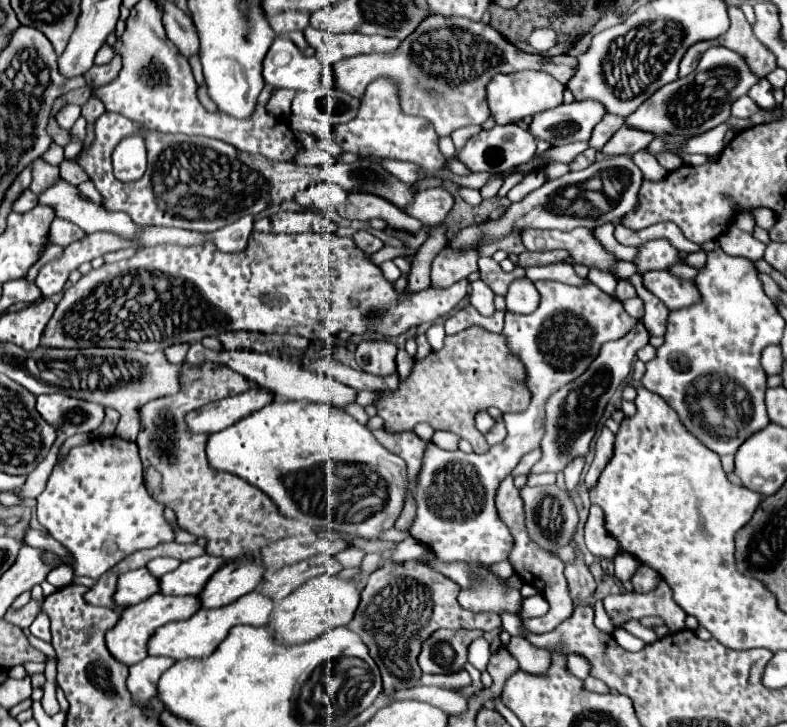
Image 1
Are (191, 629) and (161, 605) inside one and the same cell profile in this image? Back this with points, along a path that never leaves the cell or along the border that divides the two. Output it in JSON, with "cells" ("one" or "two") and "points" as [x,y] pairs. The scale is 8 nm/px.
{"cells":"two","points":[[148,656],[146,652],[147,643],[159,627],[172,622],[186,621],[201,608]]}

